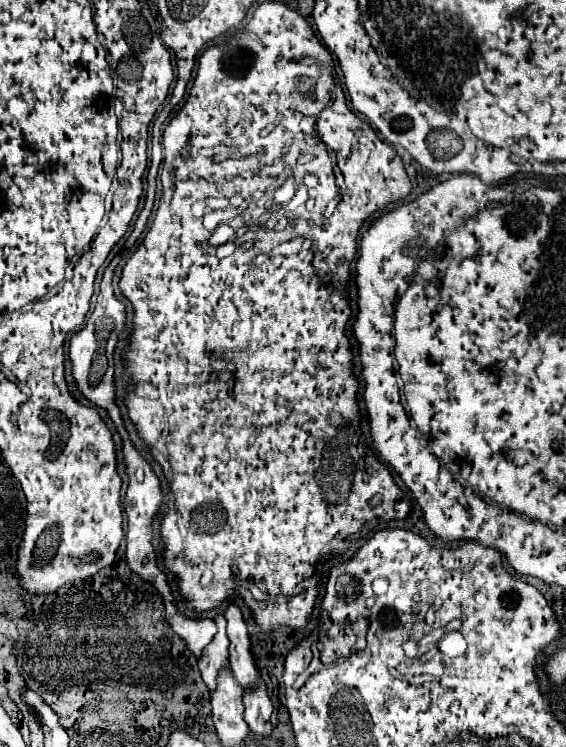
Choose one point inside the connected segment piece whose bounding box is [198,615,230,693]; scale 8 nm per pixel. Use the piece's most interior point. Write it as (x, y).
(216, 658)

